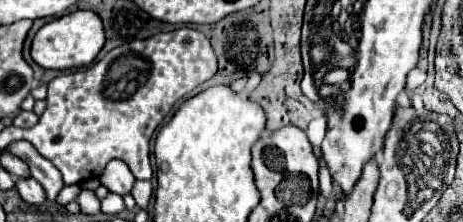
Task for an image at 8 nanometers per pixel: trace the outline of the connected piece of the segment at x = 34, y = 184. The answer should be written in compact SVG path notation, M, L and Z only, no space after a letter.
M28 177L28 179L18 179L18 181L16 181L16 187L18 187L22 199L28 201L28 203L42 205L42 203L46 201L46 191L44 191L42 185L40 185L36 179L32 179L32 177Z

